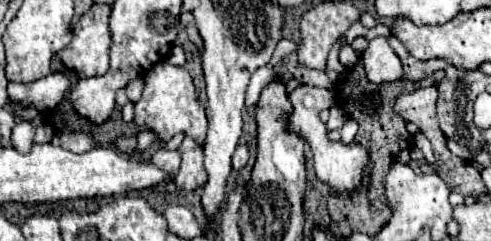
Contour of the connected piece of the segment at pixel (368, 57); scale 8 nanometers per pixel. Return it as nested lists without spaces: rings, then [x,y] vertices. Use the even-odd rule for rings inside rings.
[[[374,38],[366,48],[366,52],[362,54],[362,62],[366,68],[368,80],[374,84],[394,82],[394,80],[400,80],[402,76],[402,64],[386,38]]]

